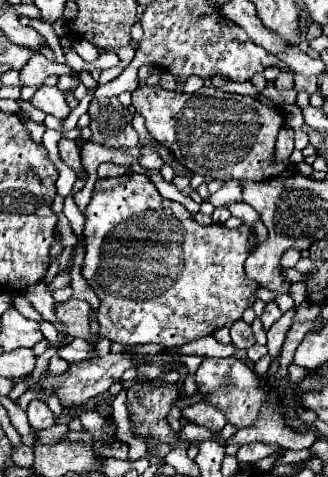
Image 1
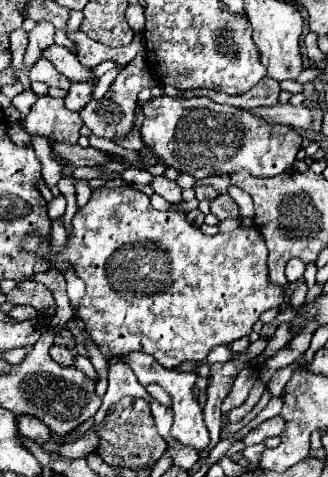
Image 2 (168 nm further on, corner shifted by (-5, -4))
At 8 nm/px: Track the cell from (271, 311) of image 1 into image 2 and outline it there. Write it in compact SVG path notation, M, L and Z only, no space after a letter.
M258 339L256 343L252 343L248 351L234 355L228 363L210 365L212 375L210 375L210 385L206 393L206 405L204 405L204 423L210 433L210 445L204 451L200 451L200 459L206 459L210 449L214 449L216 443L220 441L220 405L224 397L230 393L234 379L250 359L258 357L266 349L266 345L268 345L266 339Z

